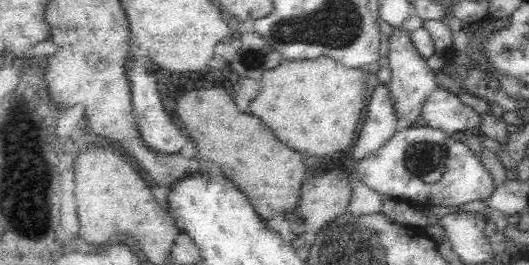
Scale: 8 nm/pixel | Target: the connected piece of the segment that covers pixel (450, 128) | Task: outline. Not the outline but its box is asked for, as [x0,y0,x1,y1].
[422,88,482,136]

